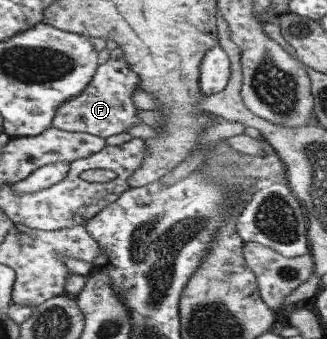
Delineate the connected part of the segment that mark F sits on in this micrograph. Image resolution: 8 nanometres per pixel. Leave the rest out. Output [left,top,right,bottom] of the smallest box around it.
[52,58,142,139]

